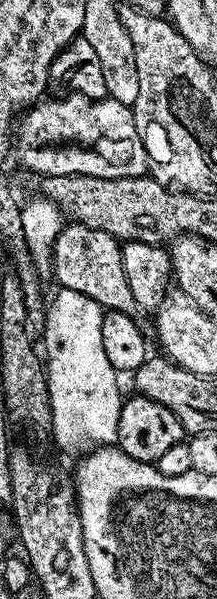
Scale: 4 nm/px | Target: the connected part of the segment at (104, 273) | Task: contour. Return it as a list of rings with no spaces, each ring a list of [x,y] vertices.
[[[67,222],[54,242],[52,272],[58,278],[58,287],[92,297],[106,311],[119,311],[125,315],[137,316],[139,308],[129,288],[124,273],[122,248],[119,240],[100,229],[88,229],[88,225]]]

